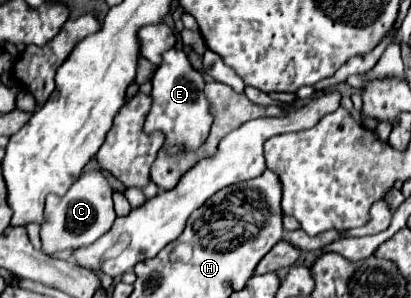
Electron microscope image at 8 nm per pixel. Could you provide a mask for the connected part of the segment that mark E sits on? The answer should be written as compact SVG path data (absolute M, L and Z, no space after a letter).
M169 49L167 53L163 53L163 63L155 71L151 83L153 83L153 91L151 91L153 105L145 119L143 131L147 135L161 131L165 135L163 151L169 151L175 145L181 145L185 151L199 149L199 145L203 145L203 141L207 139L207 133L213 121L211 103L203 93L203 87L205 87L203 73L191 65L189 57L183 51Z

